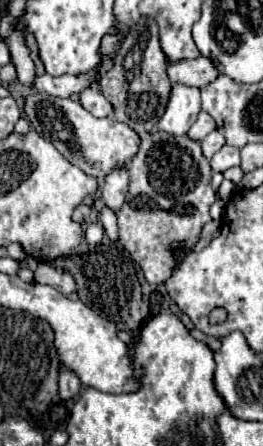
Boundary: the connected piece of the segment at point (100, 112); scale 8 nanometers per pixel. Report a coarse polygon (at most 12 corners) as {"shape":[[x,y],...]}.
{"shape":[[96,88],[80,94],[80,104],[96,118],[112,116],[112,104]]}

